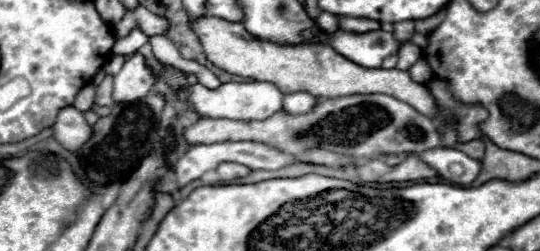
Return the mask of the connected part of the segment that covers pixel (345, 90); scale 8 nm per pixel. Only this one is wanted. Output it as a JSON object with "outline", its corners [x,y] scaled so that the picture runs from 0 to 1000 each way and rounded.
{"outline":[[[370,64],[370,72],[352,72],[352,112],[363,127],[381,231],[426,287],[441,295],[452,311],[467,319],[489,319],[489,327],[507,327],[519,367],[537,375],[537,367],[574,367],[578,382],[596,382],[596,390],[622,390],[622,382],[648,382],[648,375],[722,375],[744,406],[756,406],[781,454],[796,454],[804,470],[807,422],[804,390],[789,359],[789,343],[770,335],[759,319],[756,287],[733,279],[737,223],[719,223],[707,247],[707,271],[726,271],[726,279],[707,279],[707,271],[674,271],[656,255],[652,239],[637,231],[626,215],[615,183],[596,175],[589,199],[574,199],[567,175],[530,175],[507,167],[507,159],[489,159],[470,135],[463,135],[444,88],[422,88],[404,64]]]}

